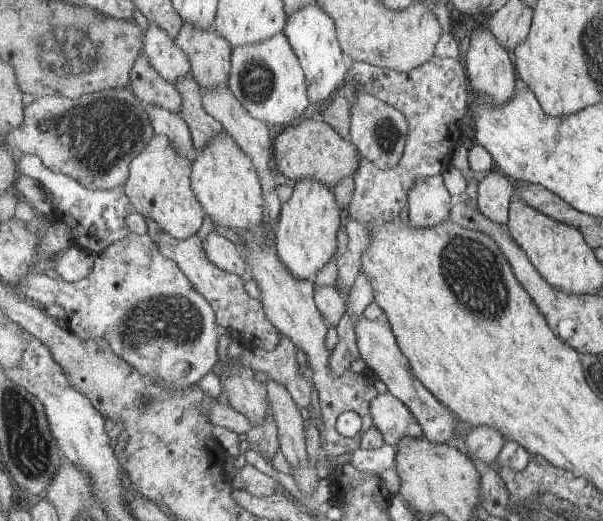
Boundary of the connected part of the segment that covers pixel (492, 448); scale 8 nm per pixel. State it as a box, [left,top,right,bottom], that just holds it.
[464,426,507,464]

